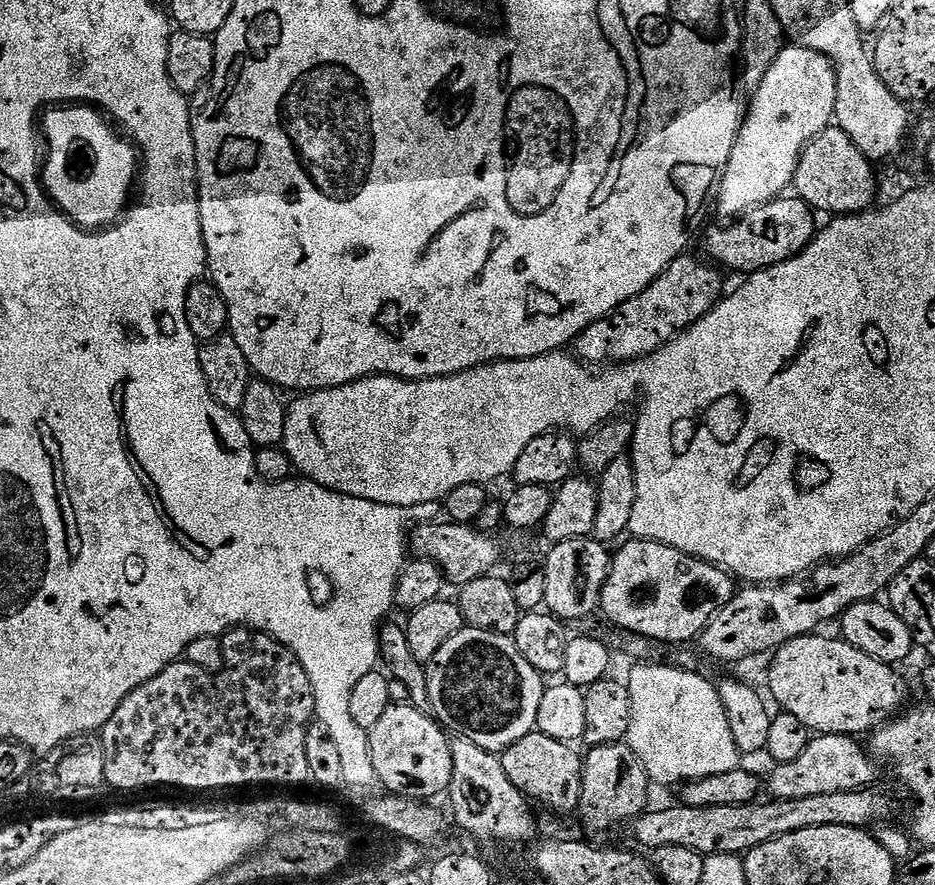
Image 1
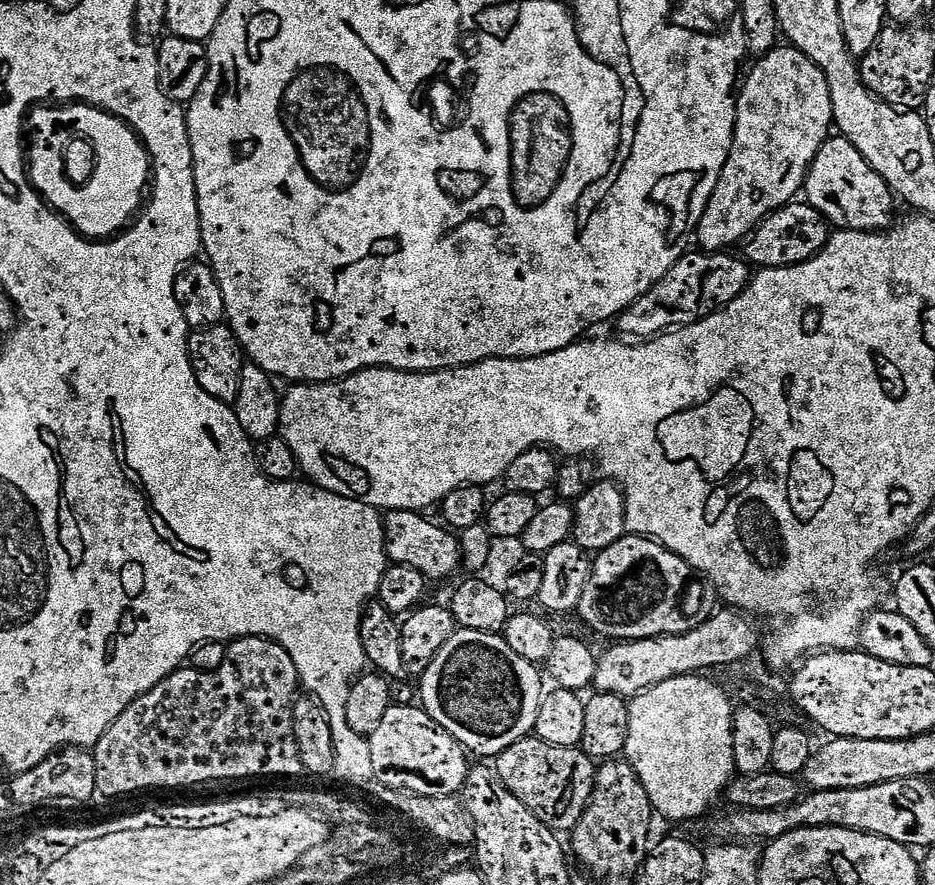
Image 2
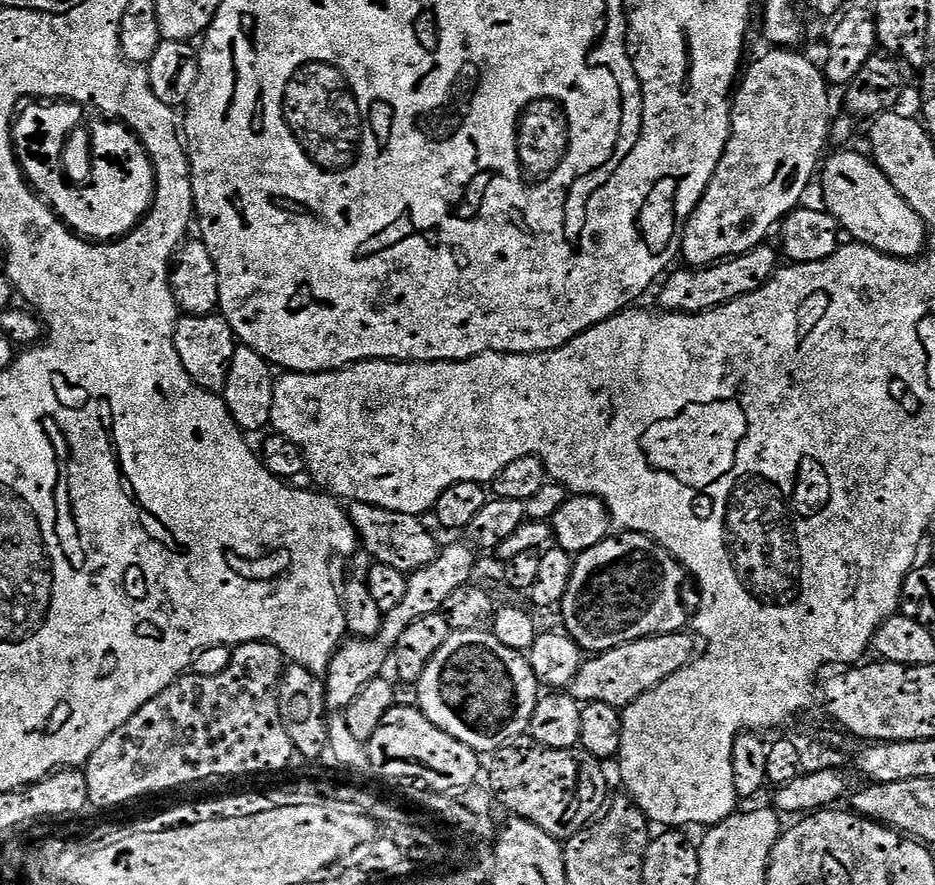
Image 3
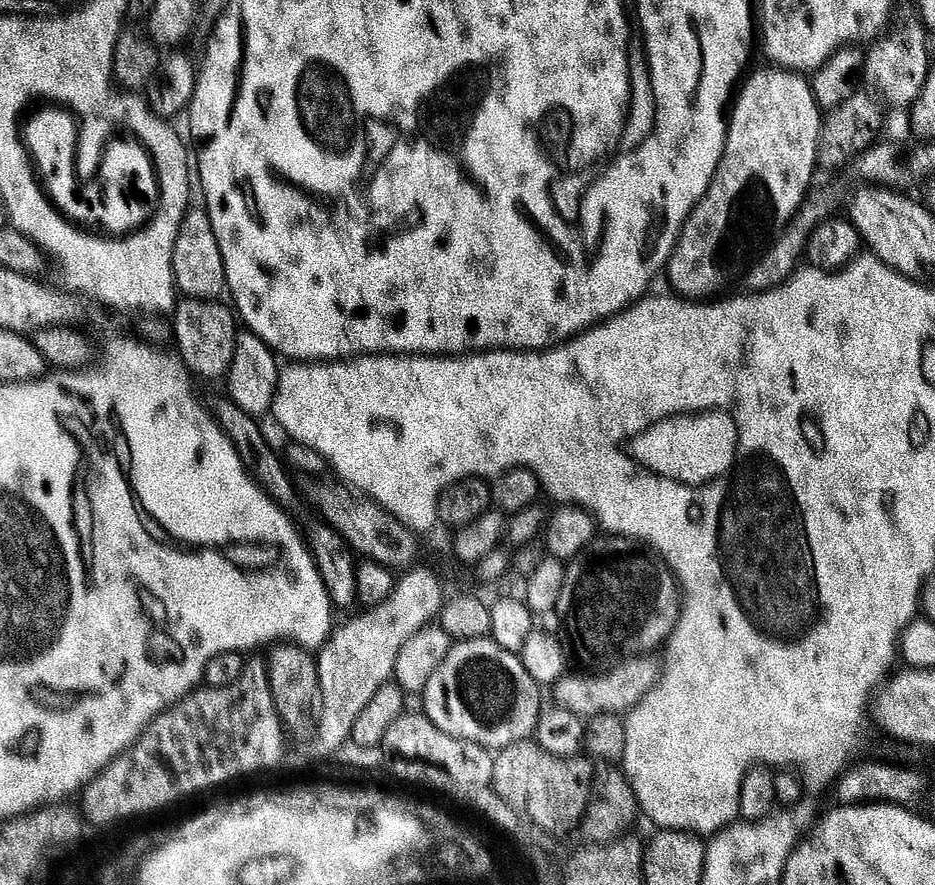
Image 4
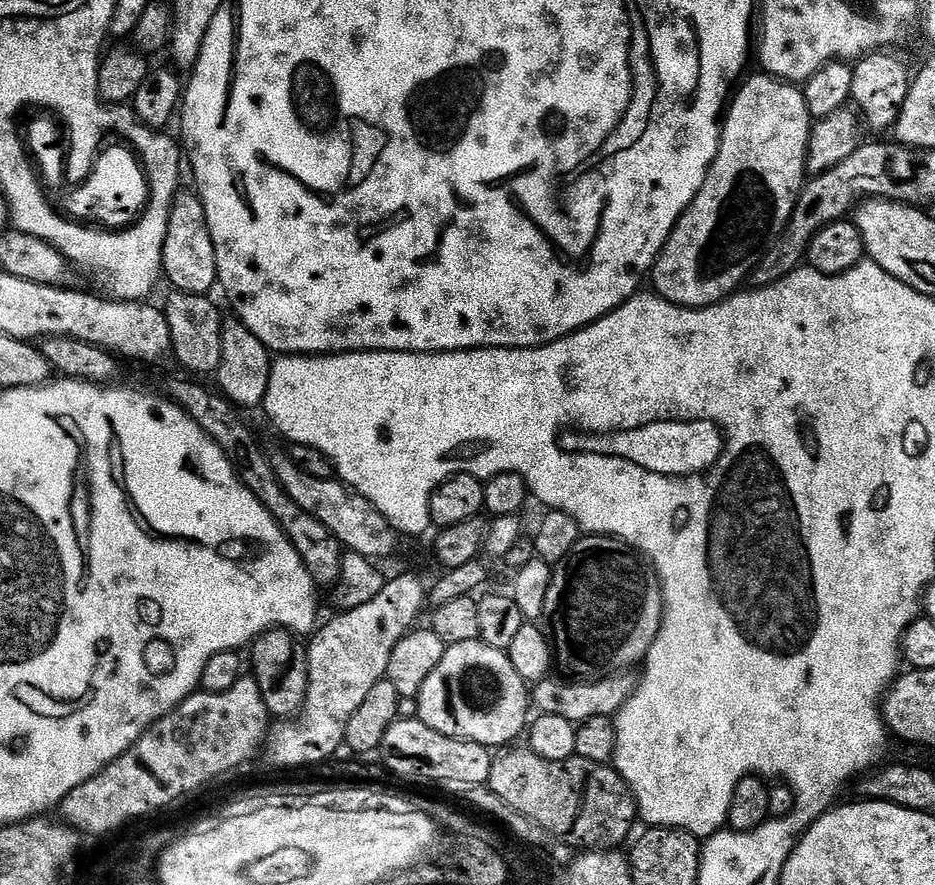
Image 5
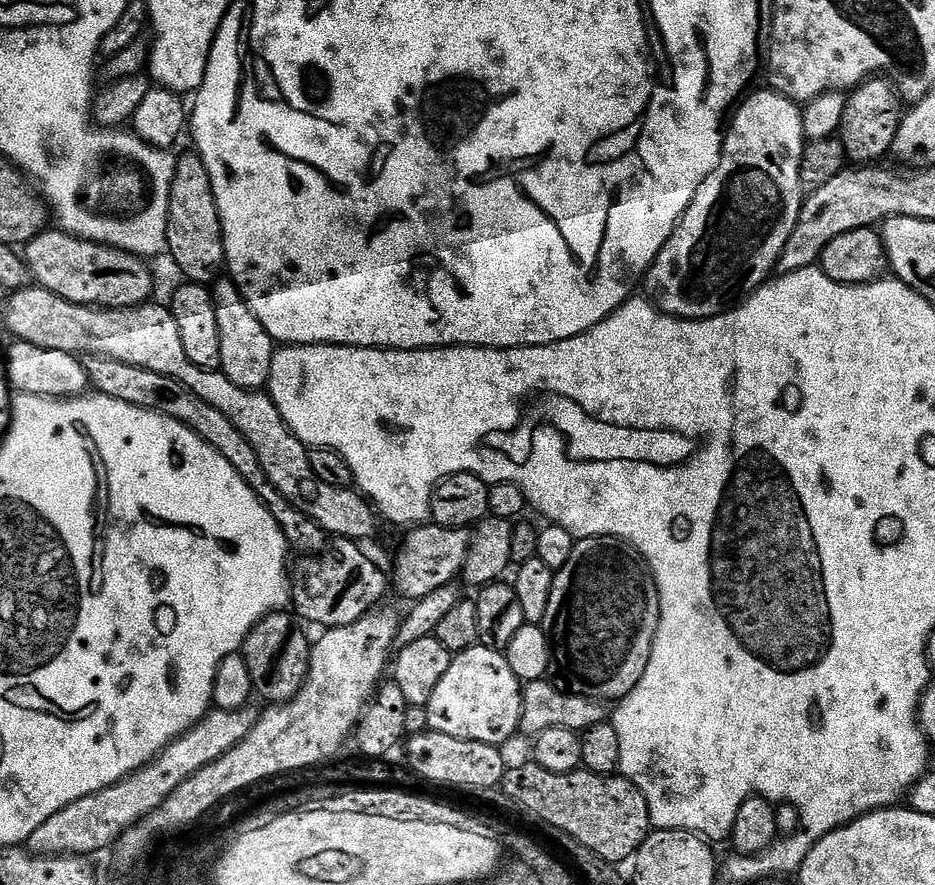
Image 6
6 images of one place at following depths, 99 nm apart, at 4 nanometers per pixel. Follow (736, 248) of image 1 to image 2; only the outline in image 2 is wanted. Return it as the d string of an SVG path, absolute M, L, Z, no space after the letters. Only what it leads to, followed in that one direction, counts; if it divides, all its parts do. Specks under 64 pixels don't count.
M793 202L776 209L743 241L743 259L761 268L785 268L801 264L823 250L830 235L830 225L817 208L807 202Z

